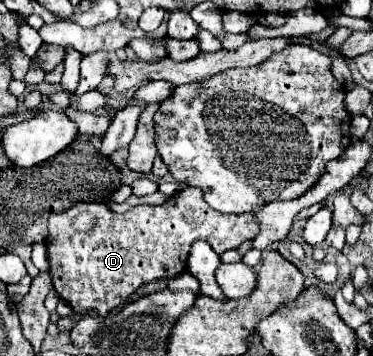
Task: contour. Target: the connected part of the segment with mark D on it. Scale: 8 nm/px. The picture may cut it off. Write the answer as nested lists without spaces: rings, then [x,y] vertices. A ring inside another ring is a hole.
[[[186,187],[180,193],[172,195],[162,205],[136,205],[122,215],[114,213],[104,203],[80,203],[64,213],[50,215],[48,231],[50,233],[46,239],[46,249],[48,249],[50,275],[56,293],[78,313],[86,313],[88,309],[98,309],[100,315],[106,315],[110,309],[124,305],[126,299],[140,285],[152,279],[166,279],[166,277],[170,279],[186,271],[186,259],[194,239],[206,239],[212,245],[212,249],[220,255],[228,249],[236,249],[244,241],[250,241],[258,233],[258,223],[252,215],[226,215],[214,211],[202,199],[200,189]]]

